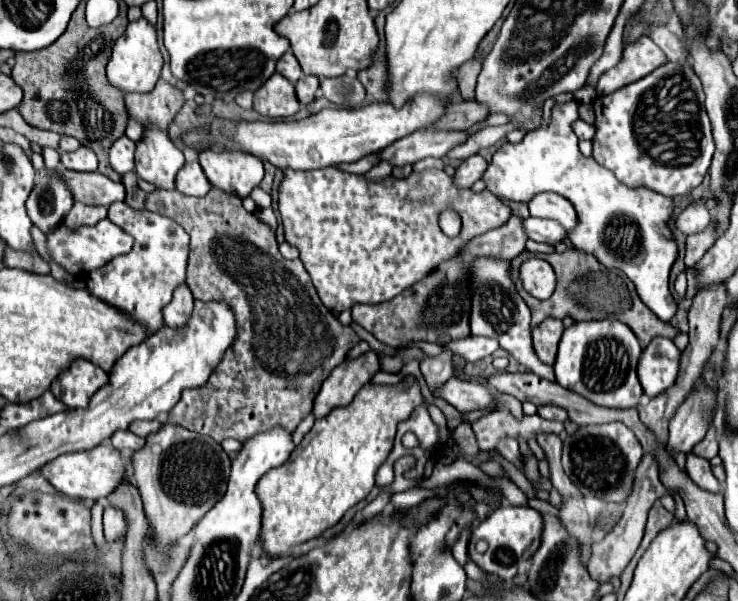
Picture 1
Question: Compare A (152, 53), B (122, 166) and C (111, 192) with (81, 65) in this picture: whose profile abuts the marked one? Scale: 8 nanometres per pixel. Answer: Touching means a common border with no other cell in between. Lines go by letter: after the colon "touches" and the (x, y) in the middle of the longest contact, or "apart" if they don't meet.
A: touches (108, 61)
B: touches (108, 156)
C: touches (107, 176)

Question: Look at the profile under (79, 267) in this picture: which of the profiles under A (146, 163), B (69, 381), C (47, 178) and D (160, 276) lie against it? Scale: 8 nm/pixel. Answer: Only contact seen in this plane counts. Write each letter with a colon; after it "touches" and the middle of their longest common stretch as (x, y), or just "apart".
A: apart
B: apart
C: touches (54, 228)
D: touches (118, 255)

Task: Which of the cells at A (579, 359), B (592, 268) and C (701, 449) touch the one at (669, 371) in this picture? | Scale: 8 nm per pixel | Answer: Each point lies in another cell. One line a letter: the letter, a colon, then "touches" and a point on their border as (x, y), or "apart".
A: touches (637, 374)
B: touches (656, 337)
C: apart

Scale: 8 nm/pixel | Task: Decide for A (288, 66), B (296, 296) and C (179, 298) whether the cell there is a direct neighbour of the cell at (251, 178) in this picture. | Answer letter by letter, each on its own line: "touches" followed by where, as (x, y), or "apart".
A: apart
B: touches (227, 192)
C: apart

